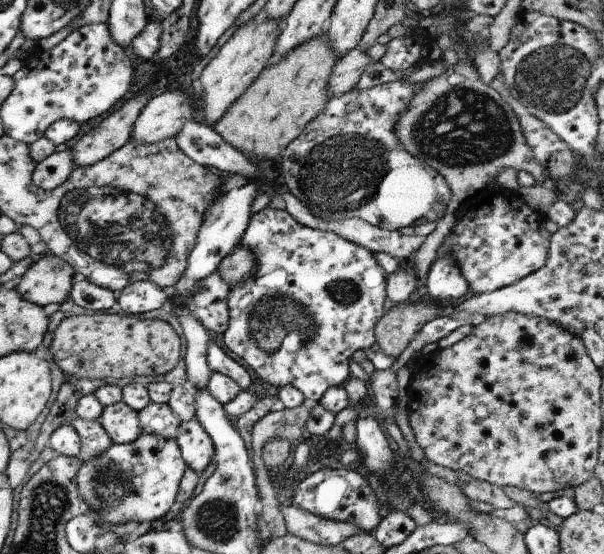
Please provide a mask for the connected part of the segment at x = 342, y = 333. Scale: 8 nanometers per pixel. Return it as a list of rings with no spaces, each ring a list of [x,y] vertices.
[[[268,206],[251,213],[239,244],[254,255],[256,267],[248,279],[229,288],[226,295],[228,325],[222,333],[222,343],[230,353],[242,359],[258,379],[277,388],[290,384],[300,391],[306,402],[313,404],[329,387],[343,387],[350,375],[348,362],[355,351],[365,351],[374,369],[384,370],[393,364],[395,357],[370,350],[375,342],[374,327],[384,315],[387,273],[368,249],[334,233],[304,227],[285,209]]]

